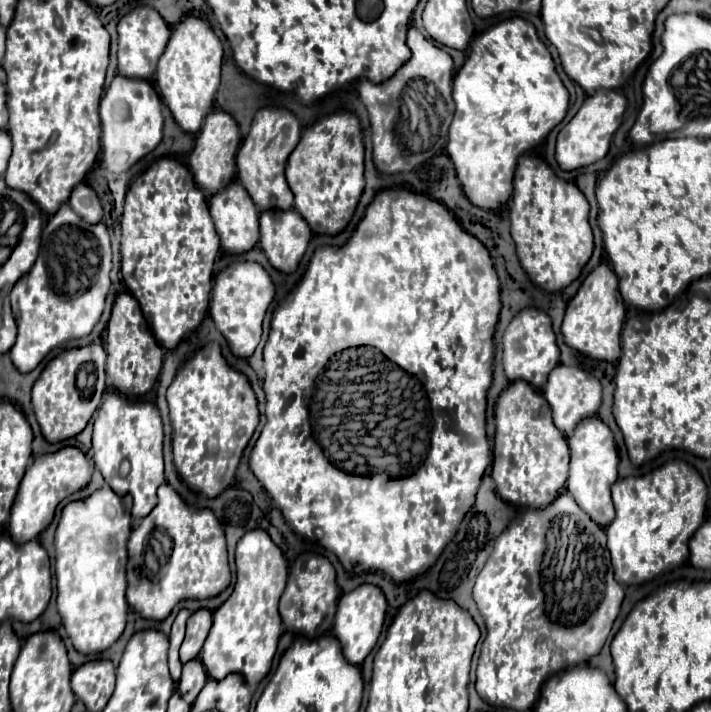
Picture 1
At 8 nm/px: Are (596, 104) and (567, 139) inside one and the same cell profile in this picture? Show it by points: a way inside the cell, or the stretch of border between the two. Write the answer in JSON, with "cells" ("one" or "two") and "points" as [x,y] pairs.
{"cells":"one","points":[[588,126]]}

